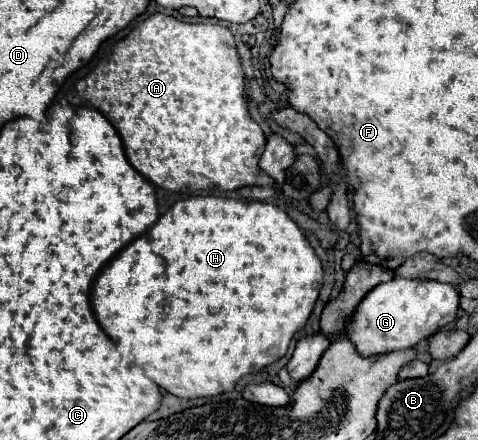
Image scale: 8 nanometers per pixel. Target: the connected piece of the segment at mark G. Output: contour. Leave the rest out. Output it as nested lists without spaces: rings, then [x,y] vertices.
[[[394,276],[392,280],[376,286],[368,292],[360,310],[356,310],[356,318],[352,318],[352,326],[348,326],[346,334],[356,342],[360,354],[384,354],[392,350],[404,350],[416,346],[420,340],[430,338],[442,326],[450,324],[456,318],[460,308],[460,294],[452,284],[442,284],[436,280],[420,280],[420,278],[402,278]]]

